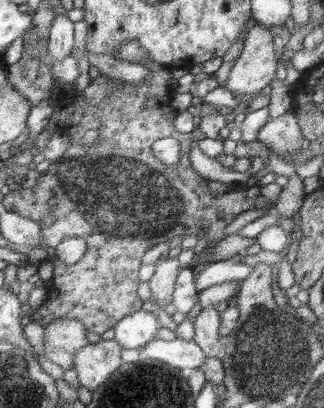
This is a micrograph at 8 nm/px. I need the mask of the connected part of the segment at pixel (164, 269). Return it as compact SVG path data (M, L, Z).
M168 255L164 259L157 260L155 266L154 275L148 282L152 294L150 300L165 310L166 306L172 302L175 281L181 267L178 258Z

